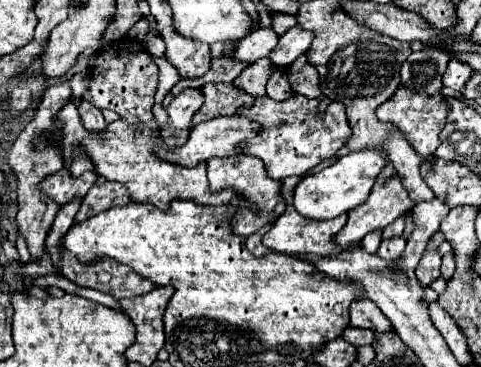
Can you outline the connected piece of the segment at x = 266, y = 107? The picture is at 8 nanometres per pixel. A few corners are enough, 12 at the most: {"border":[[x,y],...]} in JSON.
{"border":[[255,97],[239,145],[275,181],[305,175],[351,137],[345,105]]}

